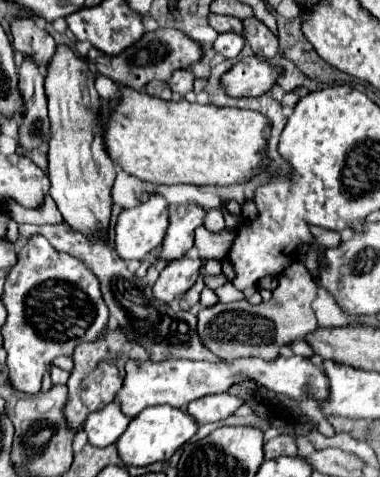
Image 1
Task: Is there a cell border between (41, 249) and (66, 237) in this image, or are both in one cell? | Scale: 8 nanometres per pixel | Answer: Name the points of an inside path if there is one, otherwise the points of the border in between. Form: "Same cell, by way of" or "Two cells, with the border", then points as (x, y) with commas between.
Two cells, with the border (24, 241), (33, 236), (44, 236), (49, 241), (49, 244), (53, 246), (54, 251), (70, 254), (70, 256), (78, 258), (97, 276), (99, 281)

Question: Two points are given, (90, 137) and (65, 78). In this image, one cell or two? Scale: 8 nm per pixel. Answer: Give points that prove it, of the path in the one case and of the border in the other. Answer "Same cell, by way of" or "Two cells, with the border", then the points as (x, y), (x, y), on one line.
Same cell, by way of (77, 114)

